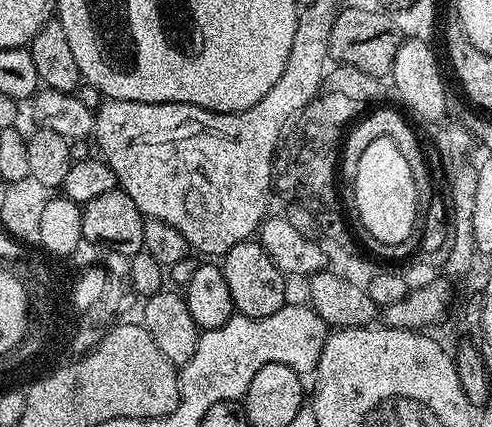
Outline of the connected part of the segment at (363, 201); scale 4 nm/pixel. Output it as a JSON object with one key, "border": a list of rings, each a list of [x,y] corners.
{"border":[[[381,137],[368,143],[364,155],[360,155],[360,163],[356,163],[354,191],[353,212],[358,215],[359,226],[368,235],[388,245],[406,245],[409,242],[420,221],[416,179],[412,179],[412,171],[392,139]]]}

